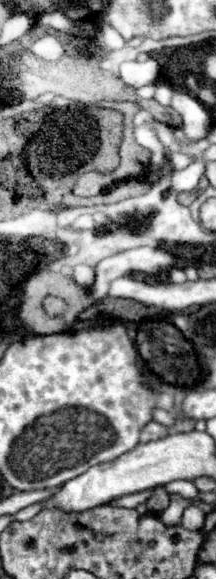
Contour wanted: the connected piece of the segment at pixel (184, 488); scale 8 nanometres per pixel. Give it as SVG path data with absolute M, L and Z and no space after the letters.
M186 480L170 482L170 484L166 484L166 486L164 486L164 490L166 490L170 496L172 496L172 494L176 494L176 496L180 496L180 498L188 500L188 502L192 502L192 500L196 500L196 498L198 498L198 488L194 488L194 484L192 484L192 482L186 482Z

